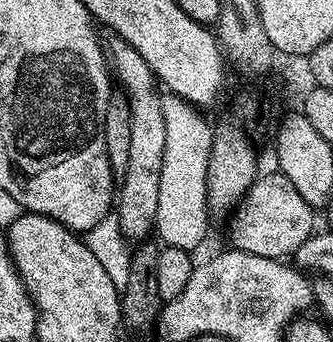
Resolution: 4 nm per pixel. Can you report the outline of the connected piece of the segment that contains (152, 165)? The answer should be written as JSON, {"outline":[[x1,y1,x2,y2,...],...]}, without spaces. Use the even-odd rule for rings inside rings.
{"outline":[[108,33,106,37,105,58,117,78,119,73,123,81,122,93,129,108,129,168,125,168,120,181,123,183,117,186,117,217,126,238,143,240,152,233,157,216,161,160,165,156,165,115,161,112,160,91,155,91,157,79,149,64,141,60,141,52,137,52,137,48,130,46,121,36]]}

